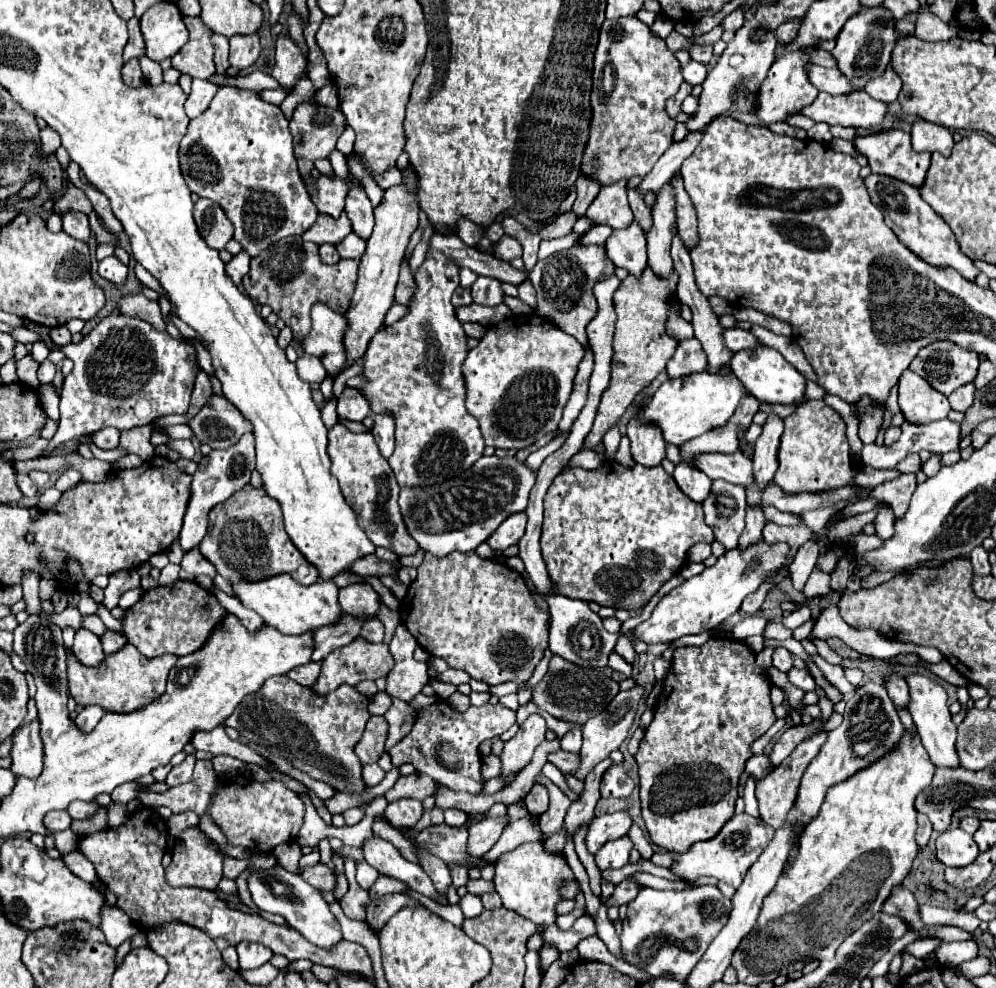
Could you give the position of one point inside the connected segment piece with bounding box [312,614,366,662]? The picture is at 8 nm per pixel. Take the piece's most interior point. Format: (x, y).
(329, 638)

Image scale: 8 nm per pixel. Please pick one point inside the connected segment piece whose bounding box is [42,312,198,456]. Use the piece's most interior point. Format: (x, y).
(126, 373)

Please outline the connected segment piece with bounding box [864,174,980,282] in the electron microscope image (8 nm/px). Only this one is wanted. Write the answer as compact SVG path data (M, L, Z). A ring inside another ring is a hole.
M870 174L864 180L864 184L868 188L868 194L870 194L872 202L882 210L884 222L890 226L890 230L896 234L896 238L904 246L908 246L908 250L916 252L916 256L924 258L924 262L928 262L932 266L948 266L948 268L954 268L966 280L970 280L970 282L976 280L980 270L960 250L960 246L958 246L952 230L948 228L948 224L922 200L918 188L908 186L906 182L900 182L896 178L876 176L876 174Z

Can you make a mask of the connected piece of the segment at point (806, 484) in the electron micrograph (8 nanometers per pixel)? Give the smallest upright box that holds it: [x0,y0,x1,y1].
[774,400,858,494]

